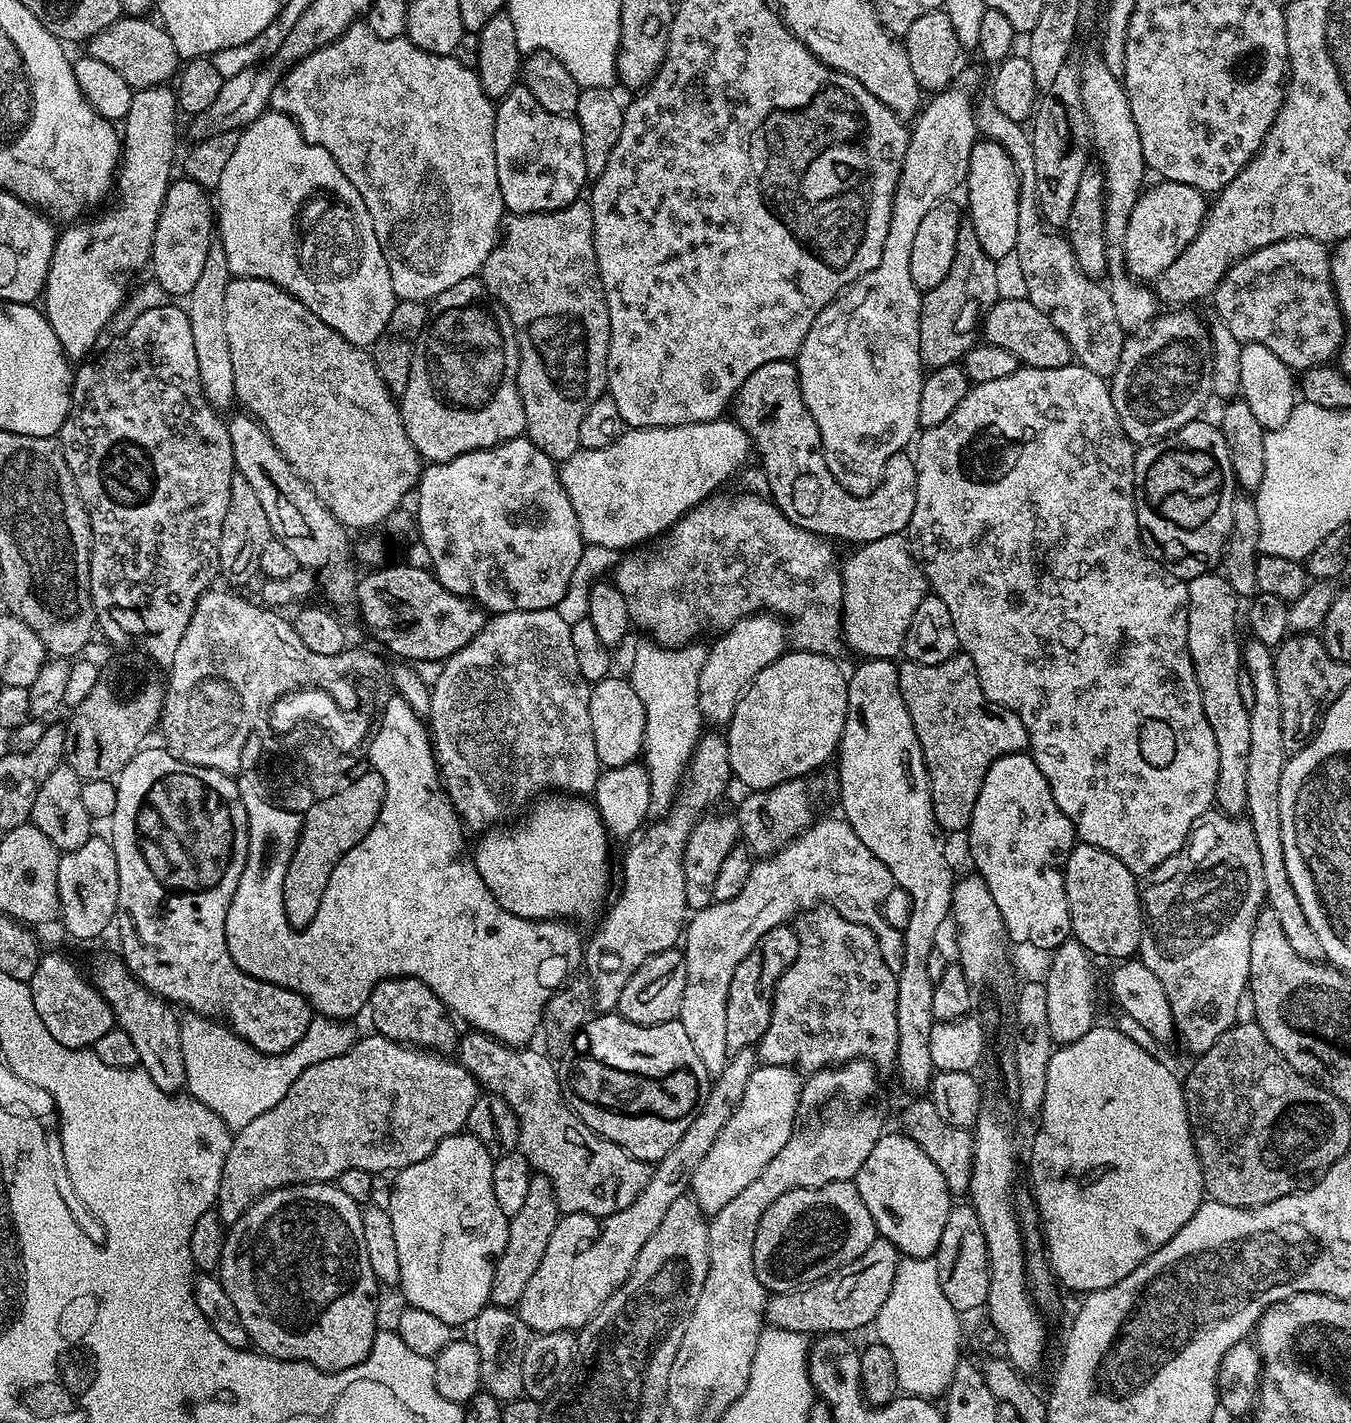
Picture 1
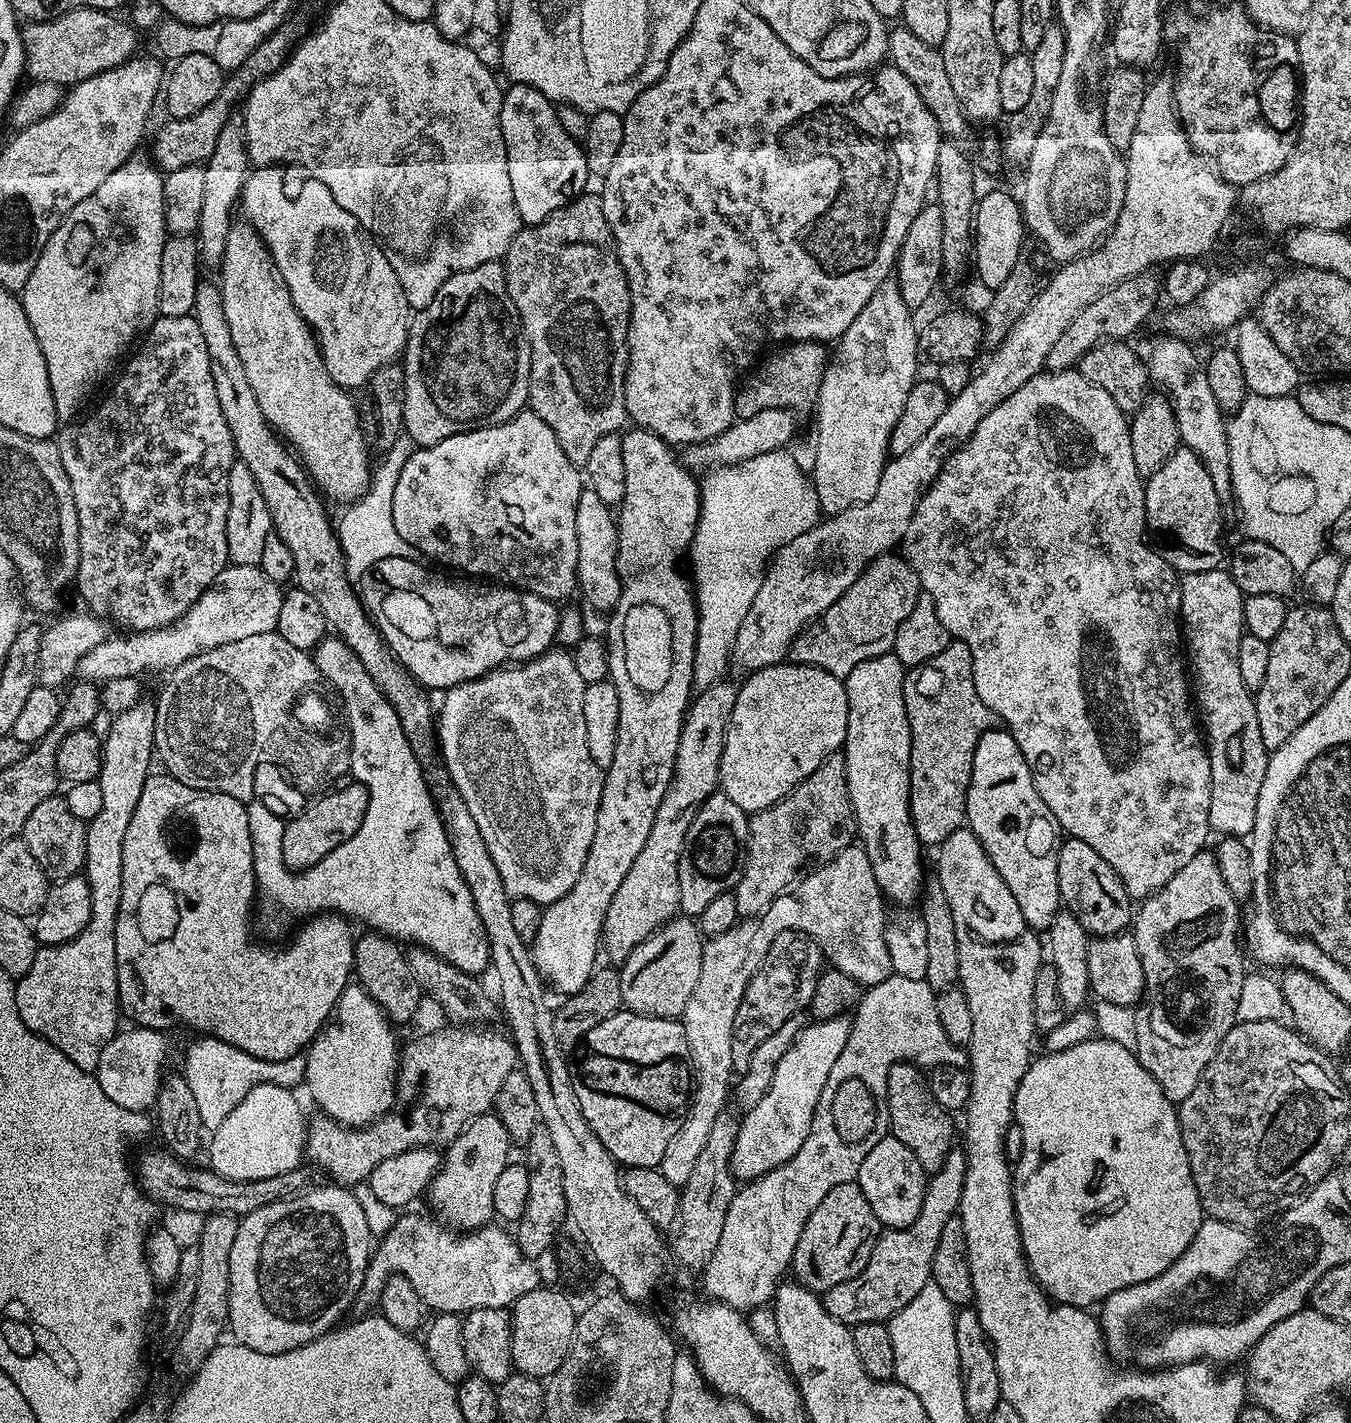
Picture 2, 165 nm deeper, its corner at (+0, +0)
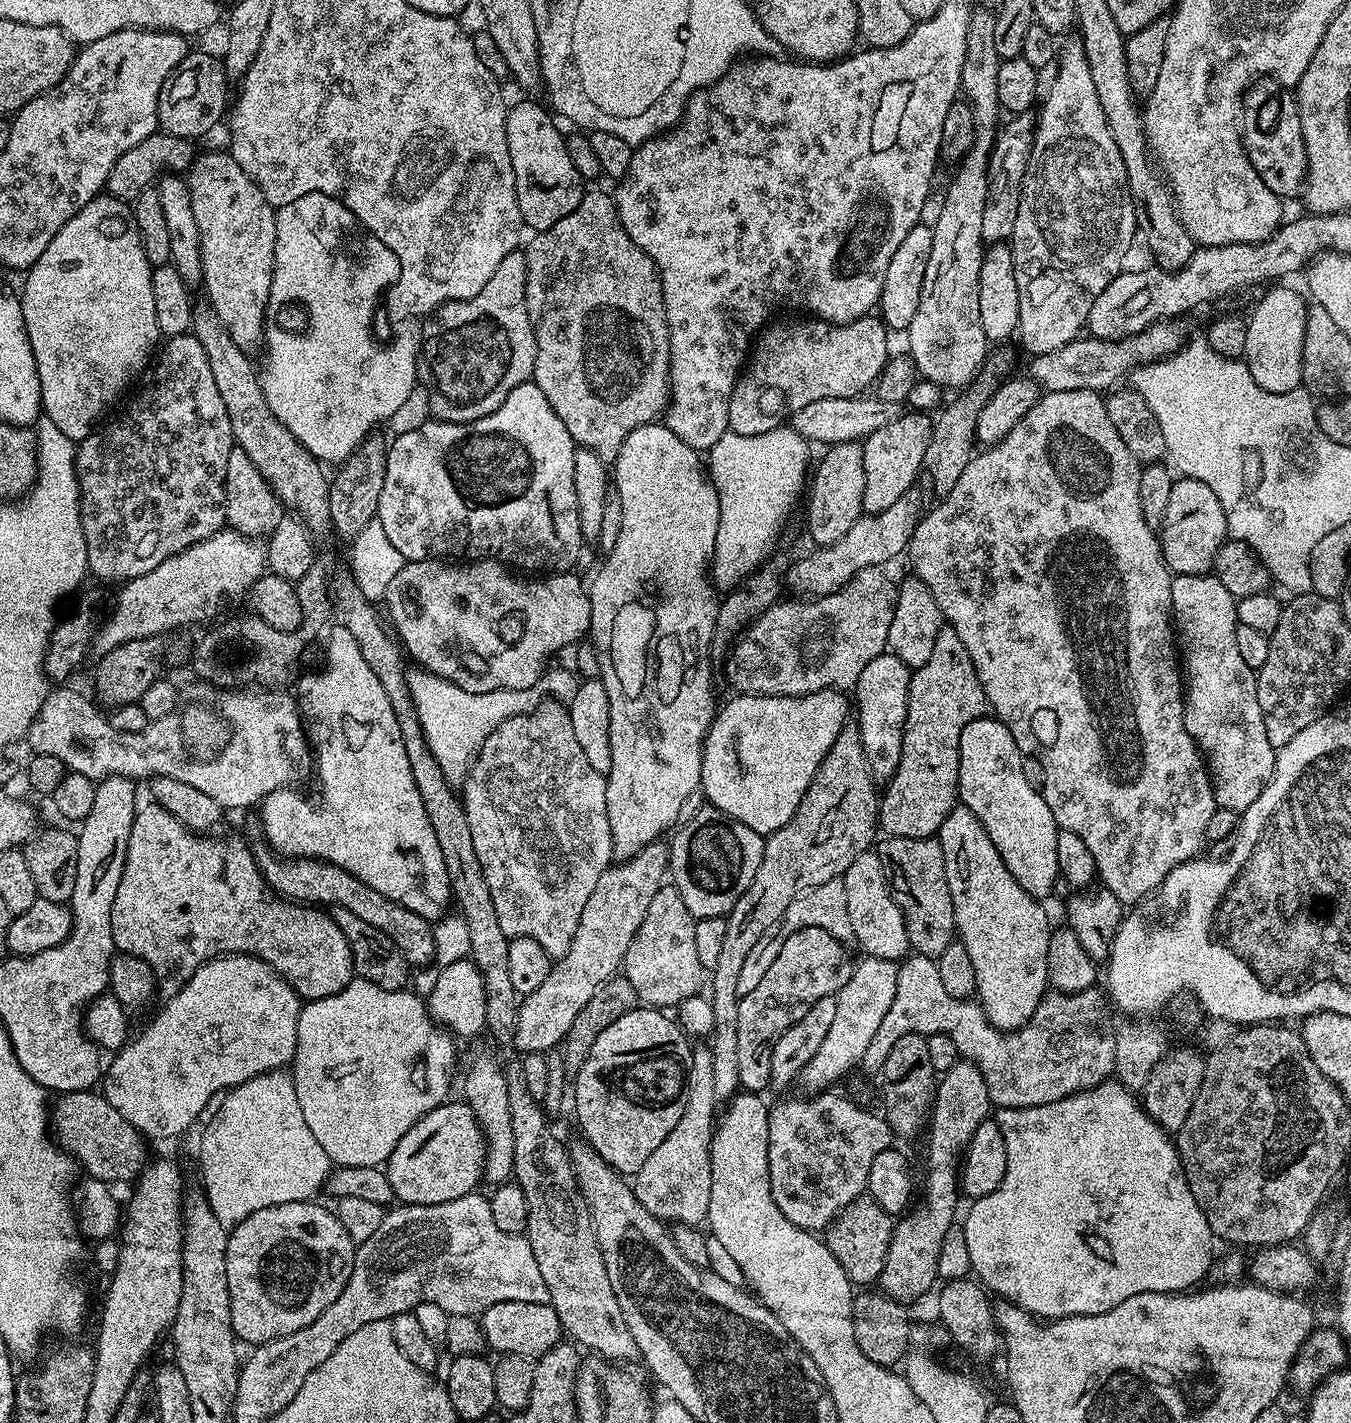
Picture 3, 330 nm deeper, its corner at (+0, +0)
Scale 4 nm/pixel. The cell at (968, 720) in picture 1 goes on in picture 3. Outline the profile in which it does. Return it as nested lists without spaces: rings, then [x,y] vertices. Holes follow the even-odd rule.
[[[942,626],[934,642],[934,651],[930,653],[930,662],[912,672],[902,734],[902,756],[894,774],[883,785],[882,795],[878,800],[878,828],[884,836],[926,838],[939,833],[942,822],[946,822],[950,810],[958,804],[958,758],[962,730],[966,730],[970,722],[985,719],[989,712],[986,690],[982,690],[982,682],[978,682],[974,662],[966,646],[962,646],[962,638],[954,634],[951,626]]]

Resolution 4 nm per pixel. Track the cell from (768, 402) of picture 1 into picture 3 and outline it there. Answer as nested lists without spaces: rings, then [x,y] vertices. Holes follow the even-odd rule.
[[[869,314],[848,324],[831,324],[819,318],[800,319],[804,320],[792,320],[789,324],[773,323],[759,333],[750,359],[732,391],[729,429],[738,434],[766,434],[766,430],[781,427],[786,418],[802,410],[802,406],[810,406],[810,402],[818,402],[822,398],[842,398],[845,394],[864,394],[875,385],[890,355],[890,332],[879,315]]]

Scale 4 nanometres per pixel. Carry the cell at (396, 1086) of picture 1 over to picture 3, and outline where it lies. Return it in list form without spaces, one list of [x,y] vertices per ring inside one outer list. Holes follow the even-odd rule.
[[[659,839],[653,844],[648,844],[629,860],[613,863],[602,874],[602,878],[598,878],[598,886],[594,886],[594,894],[590,894],[590,899],[582,909],[582,918],[578,918],[578,930],[574,934],[574,942],[570,942],[570,950],[566,950],[566,954],[553,963],[546,982],[542,982],[538,990],[521,999],[514,1037],[514,1044],[521,1048],[521,1053],[546,1053],[563,1045],[566,1034],[570,1026],[574,1026],[574,1018],[578,1018],[582,1006],[586,1006],[586,1002],[594,998],[597,990],[621,971],[626,950],[630,942],[634,942],[634,934],[638,934],[638,926],[642,926],[642,918],[646,918],[646,910],[654,899],[654,894],[658,894],[658,890],[664,887],[669,872],[670,848],[663,839]]]

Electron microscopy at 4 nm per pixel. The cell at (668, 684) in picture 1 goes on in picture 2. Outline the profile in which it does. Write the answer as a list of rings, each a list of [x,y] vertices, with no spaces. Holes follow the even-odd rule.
[[[781,450],[779,452],[771,452],[770,454],[758,454],[758,458],[750,458],[743,460],[737,464],[726,464],[717,467],[715,470],[709,471],[705,480],[700,484],[700,521],[696,527],[696,533],[692,539],[690,549],[690,560],[692,556],[692,572],[690,571],[690,580],[694,585],[694,595],[696,597],[696,614],[698,616],[698,630],[696,631],[696,653],[694,654],[694,666],[692,667],[692,682],[697,689],[705,688],[716,683],[725,675],[724,672],[730,668],[732,659],[732,643],[734,638],[738,638],[738,629],[742,626],[746,614],[750,611],[750,606],[754,606],[754,597],[758,595],[758,586],[762,586],[765,571],[777,552],[782,546],[786,546],[794,538],[798,538],[798,534],[806,534],[806,530],[810,530],[822,519],[820,511],[820,503],[818,502],[818,494],[816,493],[816,485],[811,479],[800,469],[800,464],[791,456],[791,451]]]

